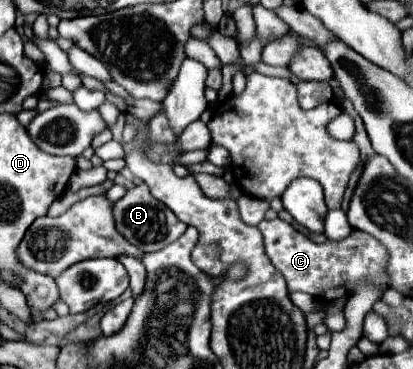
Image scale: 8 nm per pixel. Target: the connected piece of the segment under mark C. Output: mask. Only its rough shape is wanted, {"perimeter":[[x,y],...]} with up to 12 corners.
{"perimeter":[[281,218],[257,228],[289,292],[331,302],[389,288],[387,250],[353,230],[315,244]]}

